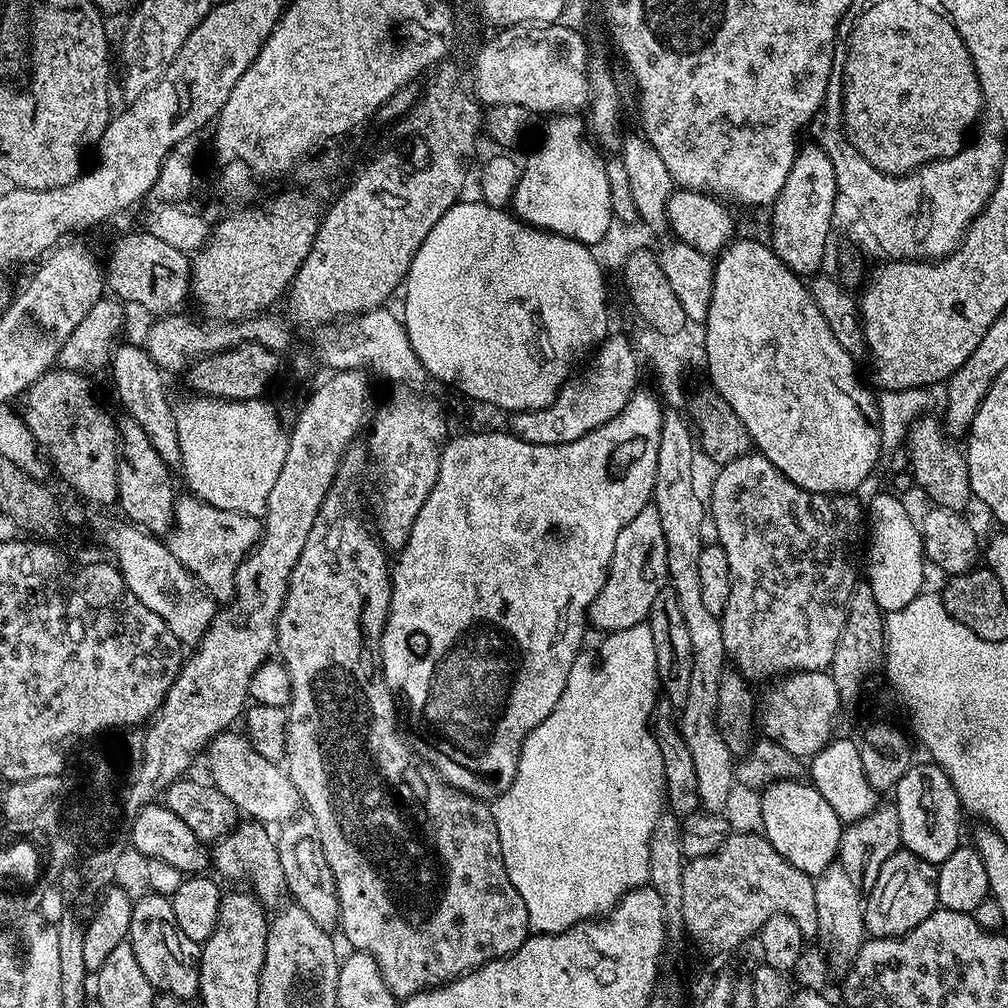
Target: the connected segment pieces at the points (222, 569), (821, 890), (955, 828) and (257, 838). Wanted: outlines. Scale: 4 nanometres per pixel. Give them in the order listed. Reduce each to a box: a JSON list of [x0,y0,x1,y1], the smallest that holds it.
[[166,494,261,601],[813,862,866,971],[894,762,964,866],[210,818,285,905]]

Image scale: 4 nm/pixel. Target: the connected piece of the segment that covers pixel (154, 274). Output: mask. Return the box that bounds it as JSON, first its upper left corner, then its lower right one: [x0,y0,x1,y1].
[106,230,191,318]

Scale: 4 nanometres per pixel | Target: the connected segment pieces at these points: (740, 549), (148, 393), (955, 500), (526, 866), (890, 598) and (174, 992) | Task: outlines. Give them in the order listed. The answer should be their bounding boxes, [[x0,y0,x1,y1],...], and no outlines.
[[710,454,862,680],[110,343,181,468],[906,414,974,513],[491,622,664,933],[865,492,924,614],[127,891,201,1000]]

